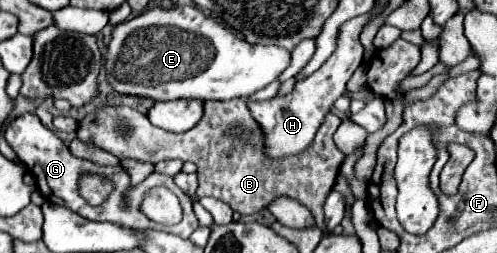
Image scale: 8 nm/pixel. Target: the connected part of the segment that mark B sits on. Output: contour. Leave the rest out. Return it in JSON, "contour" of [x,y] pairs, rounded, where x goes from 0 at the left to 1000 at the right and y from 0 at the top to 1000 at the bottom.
{"contour":[[[493,391],[412,407],[404,478],[372,526],[340,526],[308,502],[276,431],[207,415],[171,455],[171,470],[159,486],[155,542],[227,605],[235,628],[268,621],[300,644],[320,644],[328,628],[388,636],[400,692],[396,779],[433,779],[449,802],[461,802],[469,834],[481,834],[485,850],[509,850],[533,826],[549,779],[581,771],[610,802],[630,842],[634,881],[654,913],[650,802],[670,747],[682,660],[694,628],[694,613],[670,565],[670,526],[678,518],[682,486],[686,470],[662,439],[626,581],[602,613],[569,628],[545,628],[533,613],[529,518],[521,494],[513,494],[513,470],[505,470]]]}

